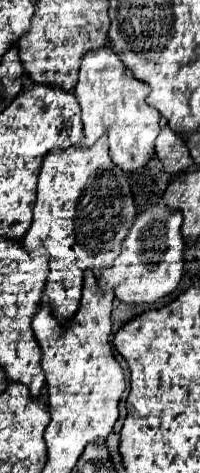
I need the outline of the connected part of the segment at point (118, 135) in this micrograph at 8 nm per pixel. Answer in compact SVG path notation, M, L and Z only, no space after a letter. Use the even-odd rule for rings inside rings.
M109 45L87 53L81 59L79 83L73 91L83 111L81 145L91 147L101 135L107 135L109 155L119 169L135 173L137 169L145 167L155 155L155 139L161 129L161 115L145 103L147 91L151 91L147 83L135 83L131 71L127 71L123 61L119 61Z

